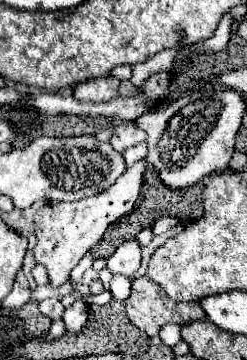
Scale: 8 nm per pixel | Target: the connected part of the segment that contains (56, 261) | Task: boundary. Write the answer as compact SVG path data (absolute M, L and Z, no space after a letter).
M140 161L134 167L126 169L126 173L112 187L108 187L106 191L102 191L94 197L86 197L86 199L72 201L72 203L50 201L36 211L34 233L36 233L38 241L36 241L36 247L34 247L34 261L46 267L50 287L64 285L70 277L70 271L102 239L106 229L116 219L128 215L134 209L134 203L140 195L144 169L146 169L146 161Z

